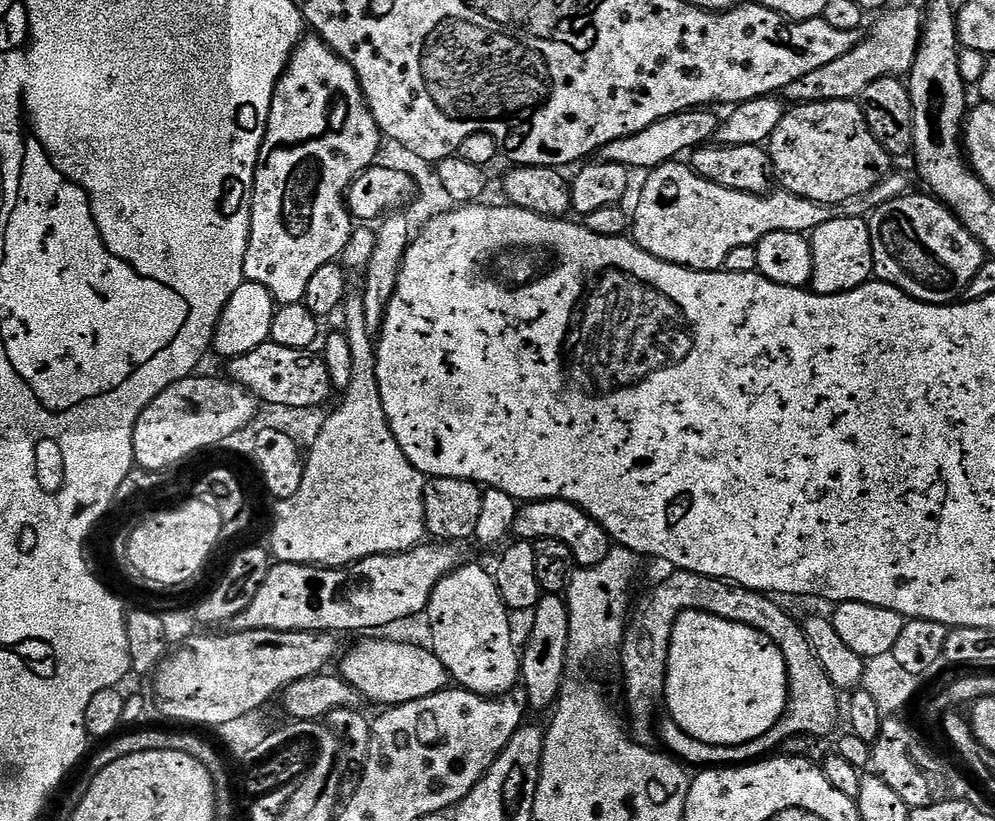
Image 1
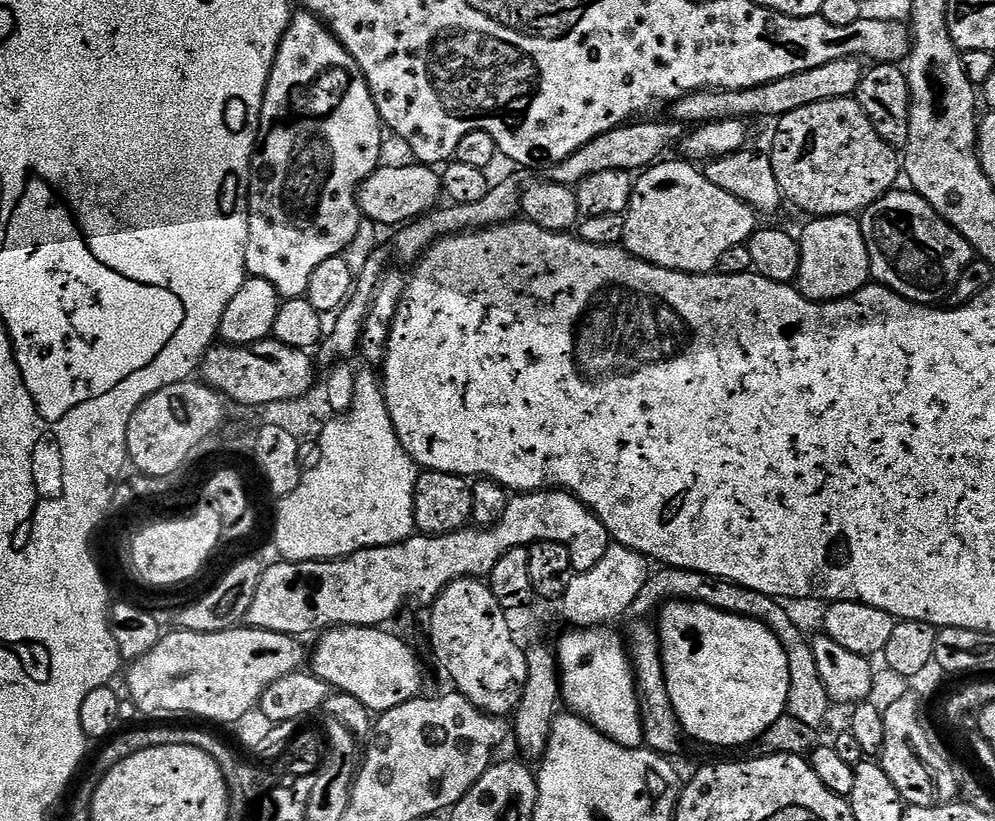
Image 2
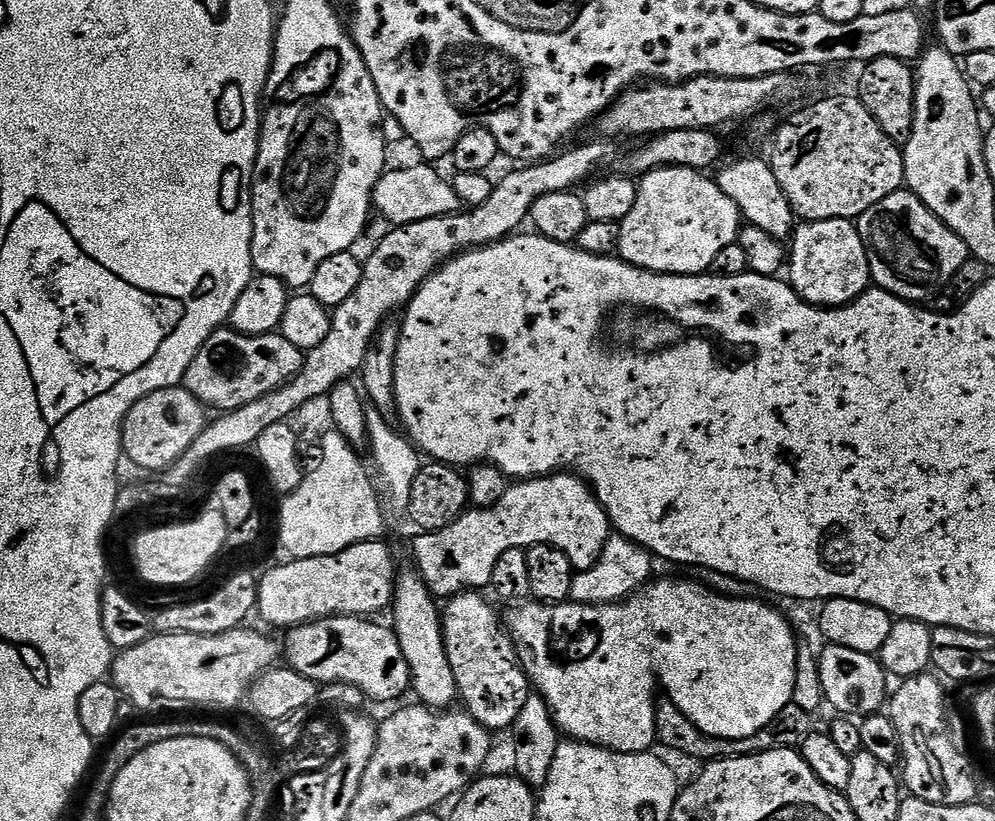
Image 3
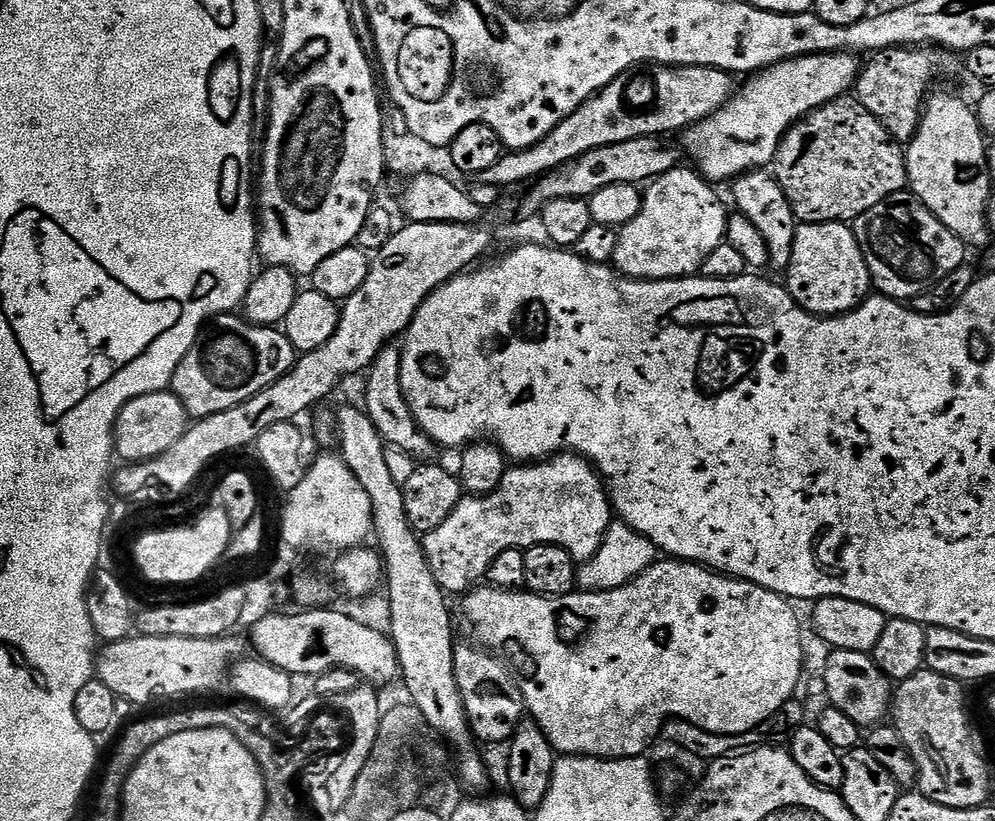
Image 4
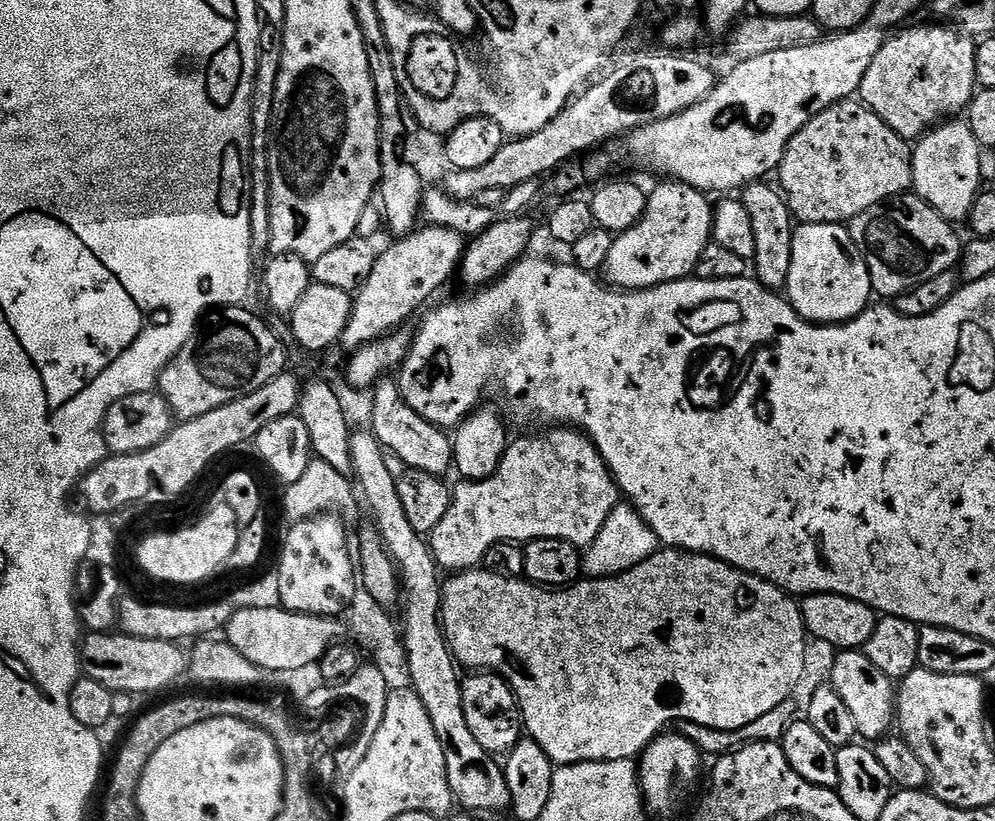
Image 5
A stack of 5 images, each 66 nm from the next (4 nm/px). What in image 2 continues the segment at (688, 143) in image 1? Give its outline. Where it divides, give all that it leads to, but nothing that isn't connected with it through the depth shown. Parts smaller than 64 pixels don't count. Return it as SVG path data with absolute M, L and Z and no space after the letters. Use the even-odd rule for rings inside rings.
M648 120L643 122L629 122L623 128L615 128L606 134L602 134L598 138L594 138L594 142L590 142L586 146L582 146L570 158L566 158L560 164L555 165L551 169L550 178L559 184L570 184L579 186L586 178L590 178L590 174L602 174L602 170L622 170L623 172L639 173L641 170L647 170L661 159L660 156L667 148L672 148L681 143L686 135L685 125L679 122L667 122L663 124L660 120Z

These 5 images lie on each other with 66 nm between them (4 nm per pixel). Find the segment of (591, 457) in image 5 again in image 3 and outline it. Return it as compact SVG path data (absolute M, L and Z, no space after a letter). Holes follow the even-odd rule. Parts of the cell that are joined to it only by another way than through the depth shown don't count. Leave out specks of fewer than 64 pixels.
M558 472L550 476L538 476L535 480L513 483L494 506L469 507L454 523L440 532L416 534L412 540L412 556L416 559L415 571L428 583L428 589L432 591L433 596L451 598L461 592L487 589L492 583L494 565L498 563L498 558L511 548L527 550L539 544L549 544L565 552L577 572L585 572L596 564L596 559L602 554L609 538L608 515L592 493L588 481L570 472Z

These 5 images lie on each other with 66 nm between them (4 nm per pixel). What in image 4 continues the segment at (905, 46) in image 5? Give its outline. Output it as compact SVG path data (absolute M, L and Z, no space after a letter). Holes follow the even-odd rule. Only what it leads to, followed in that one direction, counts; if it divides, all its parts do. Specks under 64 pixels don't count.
M913 46L911 48L887 48L875 53L869 64L860 69L860 75L854 85L855 99L859 100L888 133L897 142L911 141L920 125L922 109L926 103L924 87L939 74L943 68L948 68L954 59L953 53L941 50L936 46Z

